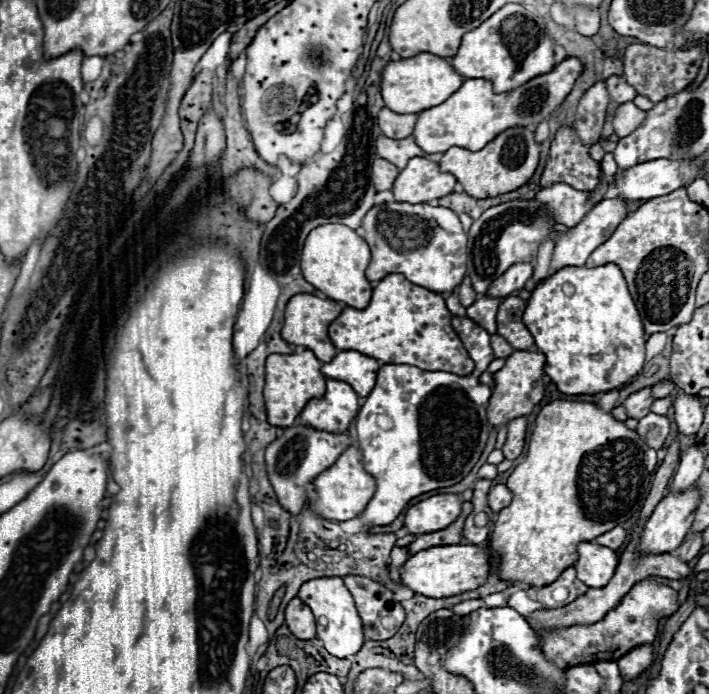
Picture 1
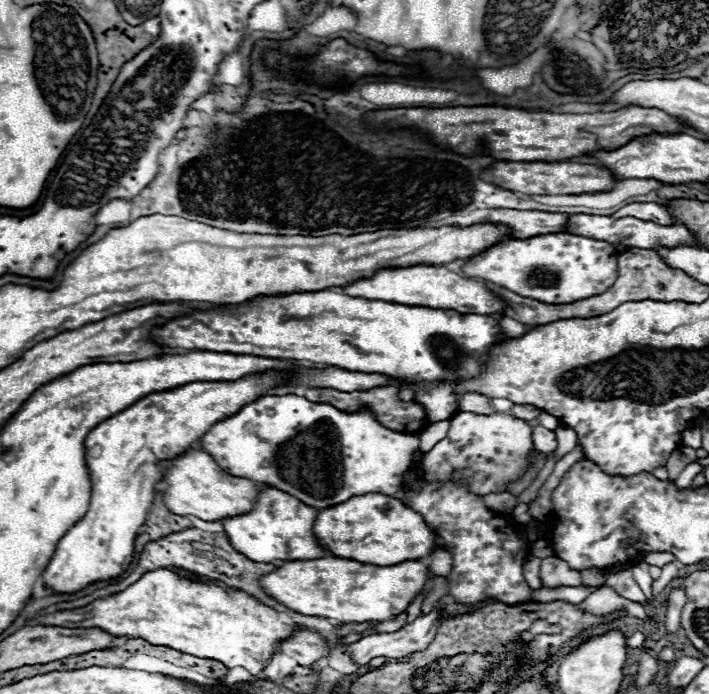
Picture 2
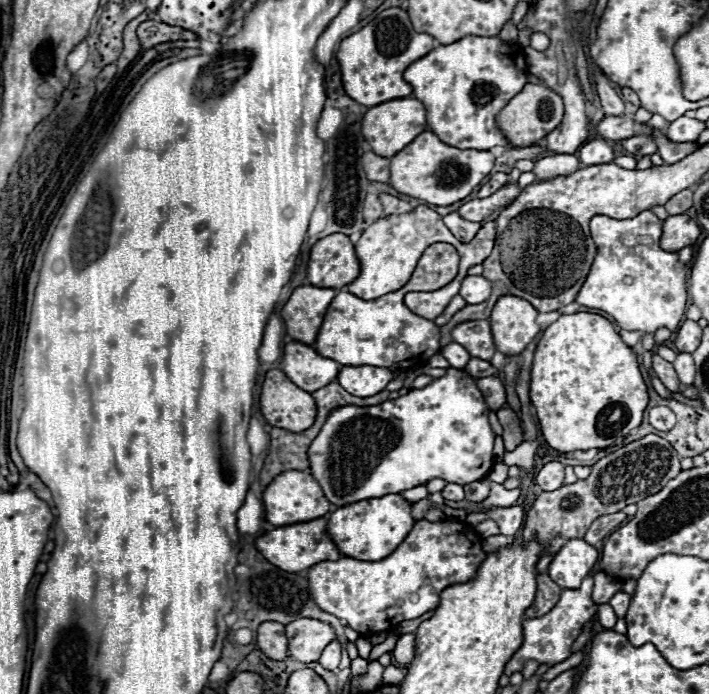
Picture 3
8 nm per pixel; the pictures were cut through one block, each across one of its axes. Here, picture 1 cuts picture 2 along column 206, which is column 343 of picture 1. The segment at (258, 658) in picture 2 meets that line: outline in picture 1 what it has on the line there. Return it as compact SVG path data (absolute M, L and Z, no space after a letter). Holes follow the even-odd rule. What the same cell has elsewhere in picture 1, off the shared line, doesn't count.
M334 576L334 578L316 578L316 580L308 580L306 584L302 584L298 598L302 598L302 602L306 602L306 606L312 608L314 616L316 616L316 630L318 630L318 640L324 642L324 648L328 650L328 654L336 656L336 658L348 658L354 656L360 646L364 644L364 634L362 634L362 620L356 612L352 594L346 590L342 578Z

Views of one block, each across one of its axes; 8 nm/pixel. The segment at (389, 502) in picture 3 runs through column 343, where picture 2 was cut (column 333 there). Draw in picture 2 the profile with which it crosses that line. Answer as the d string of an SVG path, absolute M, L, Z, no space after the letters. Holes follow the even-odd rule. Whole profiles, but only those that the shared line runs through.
M374 492L364 494L364 496L352 496L350 500L342 504L320 510L316 524L314 524L314 534L320 540L320 544L332 554L340 558L356 558L358 562L372 562L378 566L392 566L396 562L406 562L406 560L422 560L440 546L436 532L424 522L424 518L418 512L404 506L398 498L374 494Z

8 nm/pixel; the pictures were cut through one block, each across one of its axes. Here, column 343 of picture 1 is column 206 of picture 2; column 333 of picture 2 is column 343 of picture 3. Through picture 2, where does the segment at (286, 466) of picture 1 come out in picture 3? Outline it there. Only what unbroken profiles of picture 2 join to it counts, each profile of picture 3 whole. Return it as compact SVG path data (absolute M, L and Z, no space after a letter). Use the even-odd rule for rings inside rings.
M448 368L446 376L420 390L378 406L340 406L308 446L312 476L336 506L400 494L434 478L458 484L482 480L494 466L494 434L486 412L474 378L456 368Z

